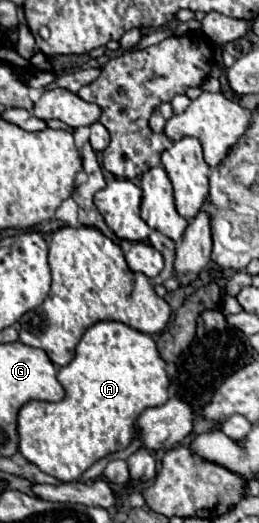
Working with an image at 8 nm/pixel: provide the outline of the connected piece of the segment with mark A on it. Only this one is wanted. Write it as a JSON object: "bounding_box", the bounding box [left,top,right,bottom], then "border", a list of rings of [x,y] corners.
{"bounding_box":[18,321,170,483],"border":[[[100,321],[92,325],[80,339],[72,363],[58,371],[58,381],[64,385],[66,397],[58,403],[26,403],[18,413],[18,435],[20,453],[44,473],[66,483],[78,481],[88,467],[106,455],[124,451],[134,441],[132,427],[136,427],[136,415],[146,407],[156,407],[168,401],[170,387],[166,361],[160,357],[154,339],[118,321]]]}

